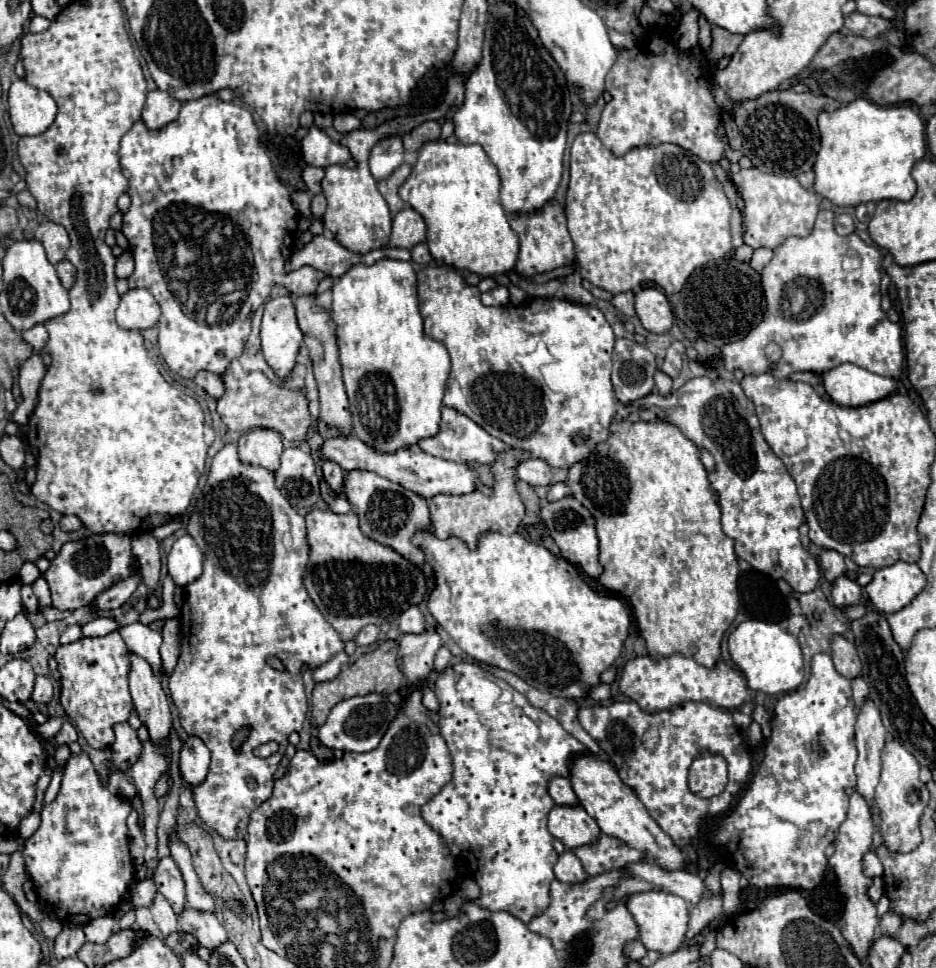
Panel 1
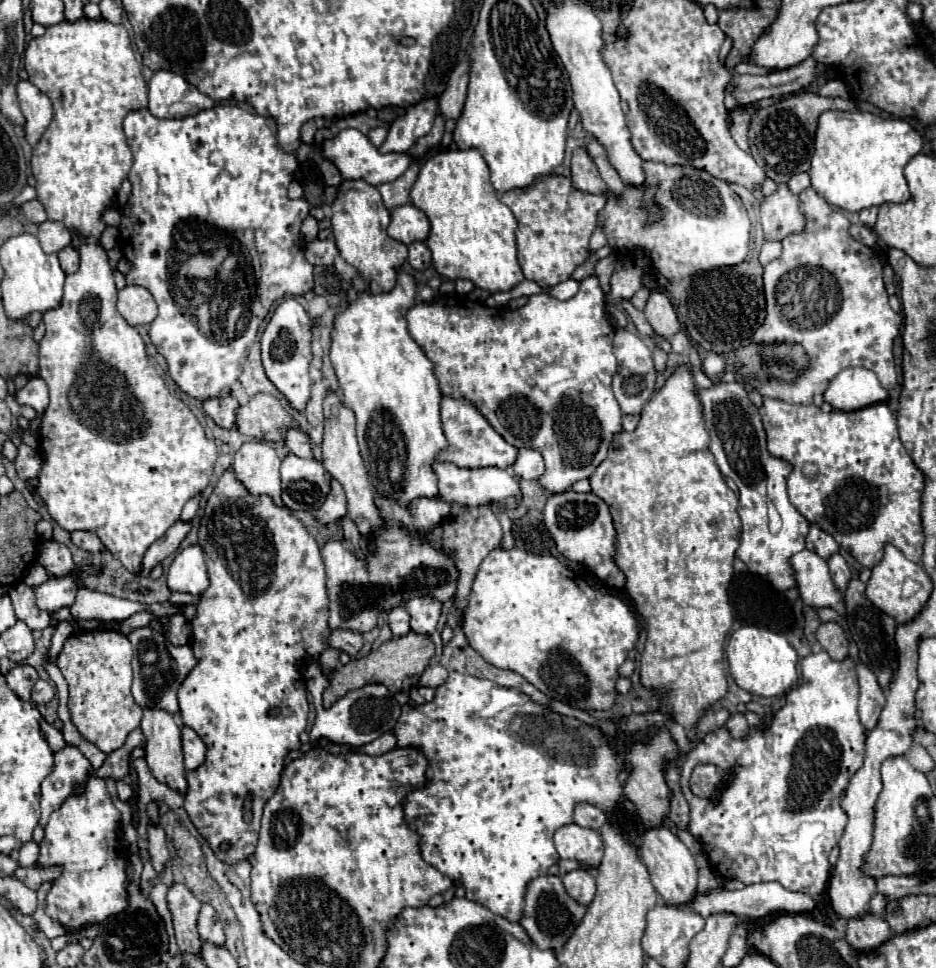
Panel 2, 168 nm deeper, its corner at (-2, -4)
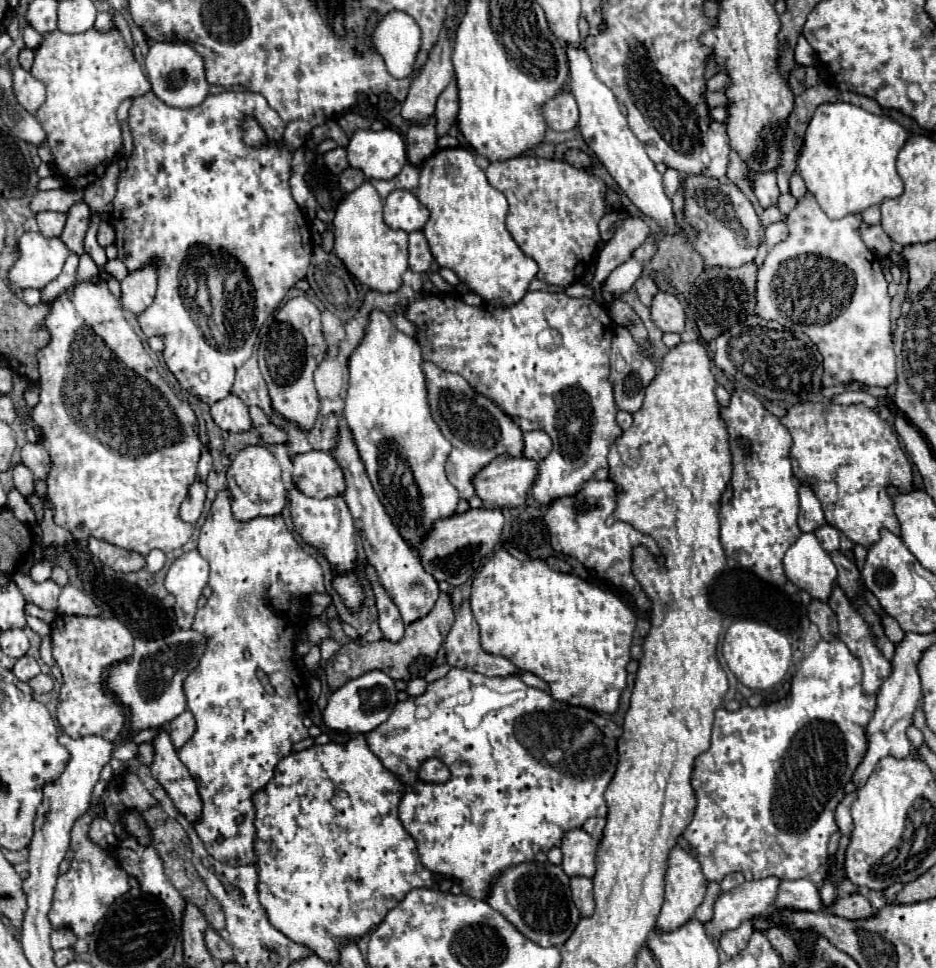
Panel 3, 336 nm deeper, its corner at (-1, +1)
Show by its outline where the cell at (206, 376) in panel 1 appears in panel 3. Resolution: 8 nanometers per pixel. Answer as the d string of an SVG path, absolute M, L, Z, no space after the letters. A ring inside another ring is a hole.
M229 395L223 401L217 401L211 407L211 415L213 415L213 421L225 431L243 433L243 431L251 429L249 411L247 411L245 403L241 403L241 399L237 399L235 395Z

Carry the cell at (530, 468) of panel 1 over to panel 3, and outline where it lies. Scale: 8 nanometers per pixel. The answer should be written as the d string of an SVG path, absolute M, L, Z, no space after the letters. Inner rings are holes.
M529 431L525 437L525 457L529 459L545 459L551 451L551 437L545 431Z

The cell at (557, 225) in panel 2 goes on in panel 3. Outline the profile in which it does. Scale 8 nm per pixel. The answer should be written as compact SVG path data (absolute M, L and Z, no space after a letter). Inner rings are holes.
M527 155L493 161L485 173L489 185L509 201L507 229L525 255L537 261L537 279L555 287L569 287L581 281L595 259L599 243L597 225L607 209L605 181L565 161Z

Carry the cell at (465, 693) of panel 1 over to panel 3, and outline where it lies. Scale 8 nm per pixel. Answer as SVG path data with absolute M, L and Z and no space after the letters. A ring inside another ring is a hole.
M453 667L445 677L429 683L427 691L423 695L409 697L405 701L395 703L393 713L389 715L389 719L385 723L381 723L377 729L365 733L365 739L367 739L369 749L381 759L381 763L387 769L391 769L395 775L399 775L401 781L407 785L407 791L405 791L405 795L403 795L403 799L399 803L399 819L405 825L405 829L413 835L413 839L417 841L421 863L433 873L457 879L465 895L475 897L475 899L485 899L491 875L497 875L497 871L503 871L505 867L511 867L511 865L517 865L517 863L523 863L523 861L531 861L531 857L535 853L539 853L539 851L547 853L553 845L561 845L563 835L567 831L571 831L571 829L581 829L583 823L589 817L607 817L607 805L605 805L603 793L605 793L609 781L615 775L615 767L617 767L617 737L619 735L621 735L621 727L617 727L613 721L601 717L599 713L587 711L583 707L573 707L573 705L555 701L547 691L541 691L541 689L535 689L535 687L527 687L517 677L485 677L485 675L479 675L479 673L473 673L473 671L465 671L465 669ZM511 681L515 681L515 689L513 691L525 691L523 699L519 699L515 703L509 703L509 705L501 705L501 707L497 707L497 705L471 705L475 687L483 685L485 689L493 691L497 695L507 695L507 693L513 693L511 691ZM419 709L427 709L427 715L421 715ZM421 757L439 757L449 767L451 779L447 783L441 783L441 785L419 781L417 779L417 771L421 767Z

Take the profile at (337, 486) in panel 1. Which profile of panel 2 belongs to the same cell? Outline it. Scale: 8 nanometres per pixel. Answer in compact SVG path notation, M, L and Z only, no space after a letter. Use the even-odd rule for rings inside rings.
M332 480L332 490L316 518L320 524L332 524L338 520L338 516L346 516L346 496L344 488L336 480Z

